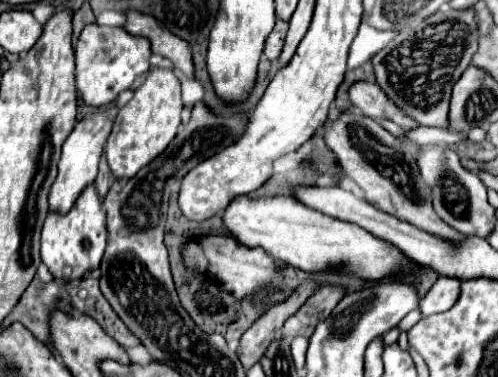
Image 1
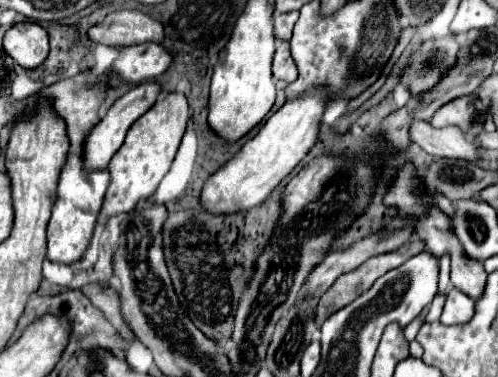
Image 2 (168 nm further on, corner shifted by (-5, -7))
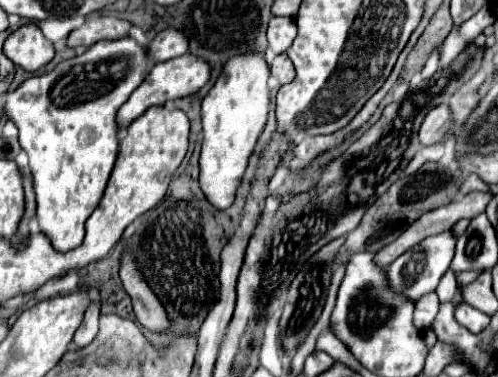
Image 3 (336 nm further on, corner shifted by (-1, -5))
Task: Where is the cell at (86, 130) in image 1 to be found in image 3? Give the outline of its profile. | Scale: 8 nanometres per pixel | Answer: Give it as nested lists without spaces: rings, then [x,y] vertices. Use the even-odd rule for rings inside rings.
[[[183,54],[177,56],[173,60],[167,62],[159,62],[153,66],[153,70],[149,72],[149,76],[143,80],[143,84],[131,94],[131,98],[121,106],[119,114],[117,114],[117,122],[119,126],[129,126],[135,118],[139,118],[145,110],[149,110],[151,106],[165,106],[167,100],[177,100],[177,98],[187,98],[197,94],[211,78],[211,66],[207,60],[193,56],[193,54]]]

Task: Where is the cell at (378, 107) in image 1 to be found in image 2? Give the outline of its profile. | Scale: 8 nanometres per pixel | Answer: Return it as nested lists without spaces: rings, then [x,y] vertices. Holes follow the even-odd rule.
[[[411,120],[409,126],[411,142],[419,144],[425,152],[439,158],[461,158],[461,160],[477,160],[477,150],[469,142],[469,138],[459,132],[459,128],[433,128],[425,120]]]

